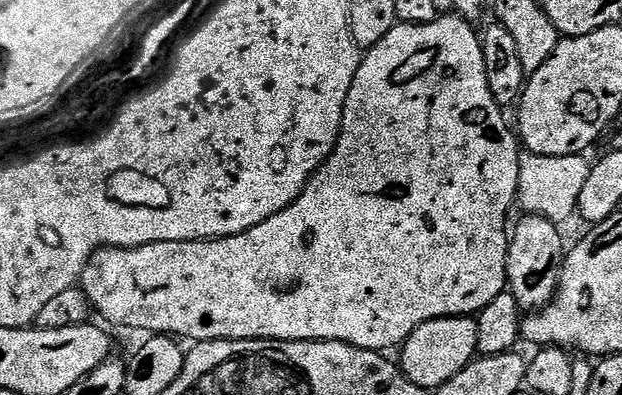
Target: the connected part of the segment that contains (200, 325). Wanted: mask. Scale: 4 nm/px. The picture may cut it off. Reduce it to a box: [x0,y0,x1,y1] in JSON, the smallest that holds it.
[80,16,520,352]

